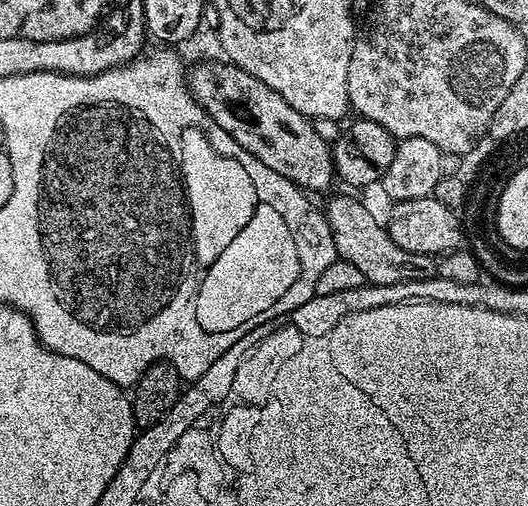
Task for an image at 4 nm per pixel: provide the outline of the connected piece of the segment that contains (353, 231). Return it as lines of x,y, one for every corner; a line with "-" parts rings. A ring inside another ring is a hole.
339,194
328,200
325,213
336,255
359,268
367,284
405,284
406,281
436,277
437,262
432,255
405,252
405,248
393,244
386,225
380,219
378,222
357,199

